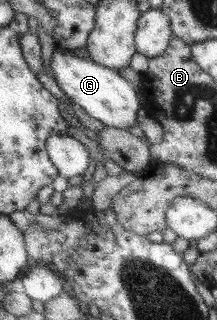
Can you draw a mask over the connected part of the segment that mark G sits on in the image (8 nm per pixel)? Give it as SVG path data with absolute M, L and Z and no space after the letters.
M60 49L53 52L50 68L59 88L91 117L106 126L118 129L137 125L137 112L143 107L139 93L134 85L121 77L115 69Z

